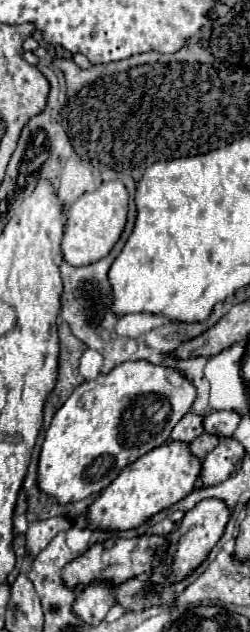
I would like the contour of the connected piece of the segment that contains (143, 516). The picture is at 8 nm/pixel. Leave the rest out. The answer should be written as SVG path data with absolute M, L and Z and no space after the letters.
M167 441L161 447L155 447L129 467L121 471L121 475L105 487L95 501L89 505L85 513L87 525L93 525L101 531L129 531L143 523L147 523L159 511L171 507L173 503L181 501L195 489L199 479L201 461L189 453L187 443L173 443Z

